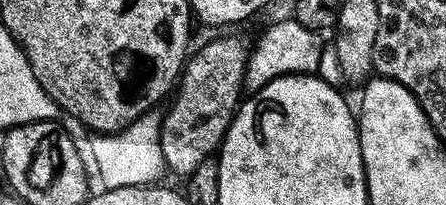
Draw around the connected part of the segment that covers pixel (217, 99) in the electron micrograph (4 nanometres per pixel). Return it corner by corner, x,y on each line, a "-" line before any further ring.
233,30
230,36
217,36
207,41
197,53
194,51
186,59
172,97
173,105
169,113
164,113
161,121
161,149
165,166
170,173
173,171
181,178
188,178
199,162
210,159
220,149
243,99
251,40
249,42
243,33
237,31
241,30

